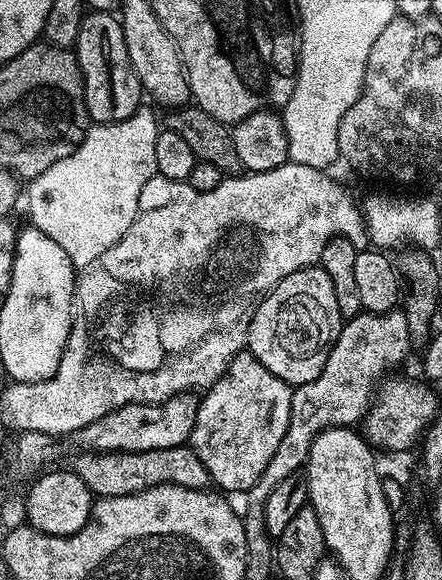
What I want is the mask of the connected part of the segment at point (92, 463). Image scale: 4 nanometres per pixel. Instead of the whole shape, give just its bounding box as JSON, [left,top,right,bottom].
[71,445,211,498]

